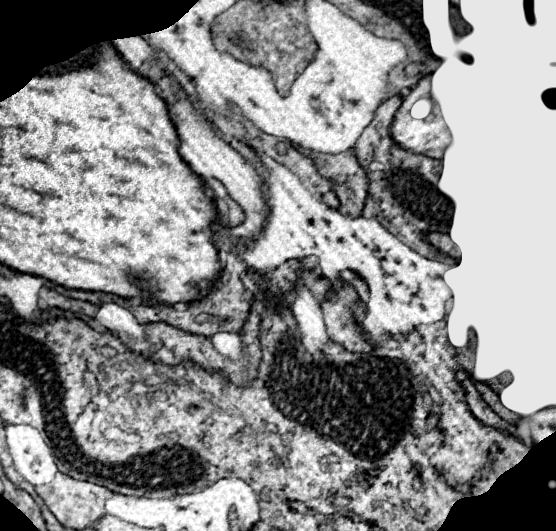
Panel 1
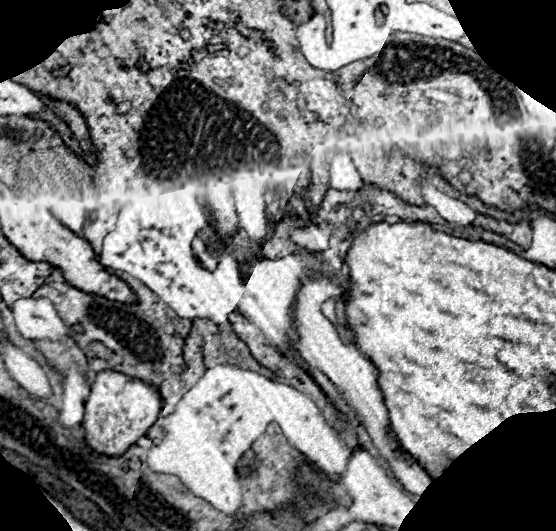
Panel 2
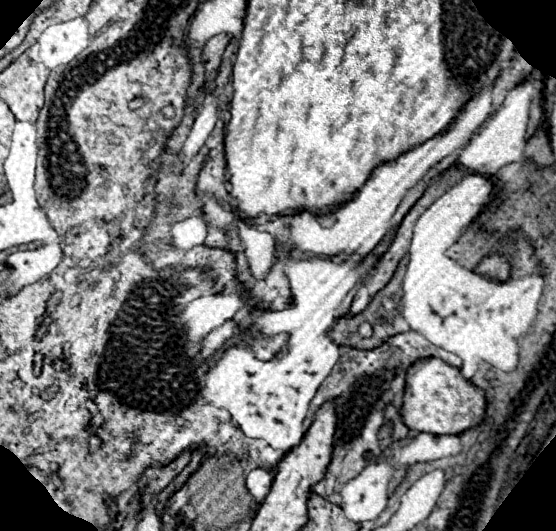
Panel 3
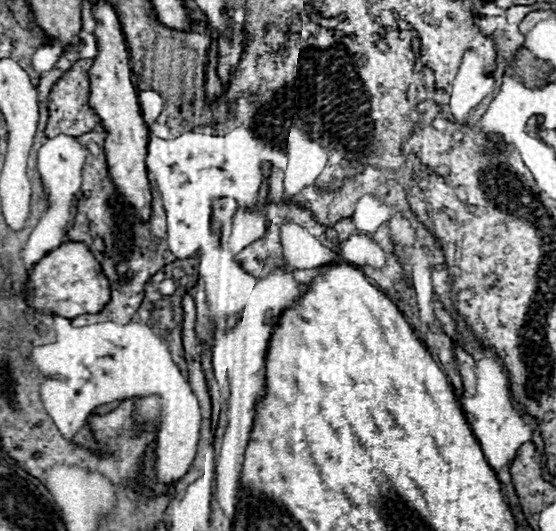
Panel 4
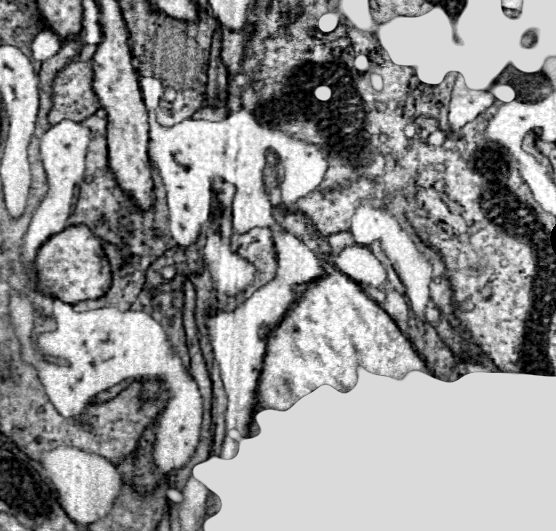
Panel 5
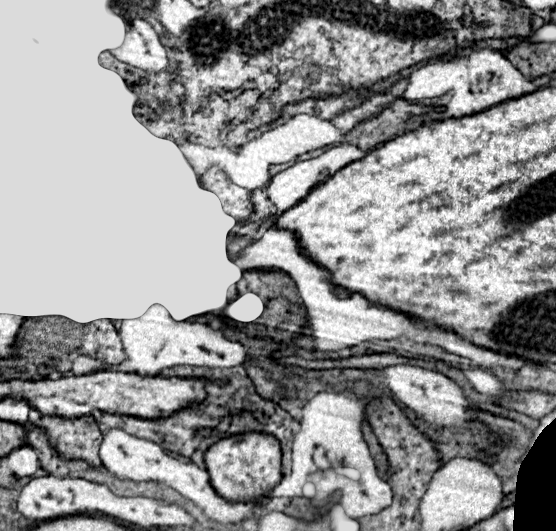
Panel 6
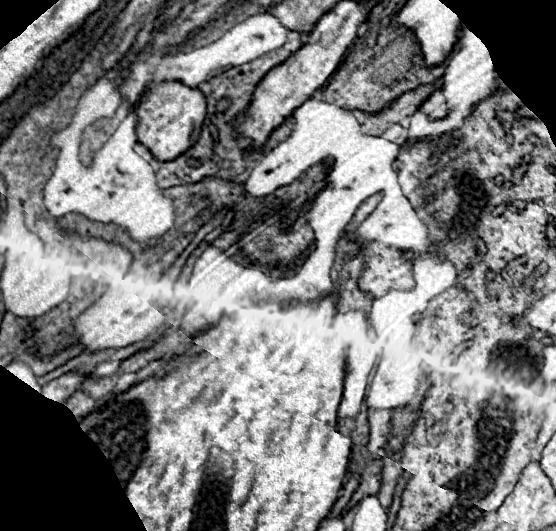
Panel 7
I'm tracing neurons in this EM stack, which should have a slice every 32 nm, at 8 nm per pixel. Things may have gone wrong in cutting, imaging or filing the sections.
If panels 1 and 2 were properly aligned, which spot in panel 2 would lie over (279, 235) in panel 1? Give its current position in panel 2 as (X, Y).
(288, 284)

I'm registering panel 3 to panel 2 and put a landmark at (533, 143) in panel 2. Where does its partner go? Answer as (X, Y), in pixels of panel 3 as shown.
(128, 47)

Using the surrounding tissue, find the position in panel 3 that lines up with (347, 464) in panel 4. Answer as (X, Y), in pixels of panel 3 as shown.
(365, 60)

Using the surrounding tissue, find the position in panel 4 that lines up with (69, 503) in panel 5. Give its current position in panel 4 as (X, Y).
(67, 518)

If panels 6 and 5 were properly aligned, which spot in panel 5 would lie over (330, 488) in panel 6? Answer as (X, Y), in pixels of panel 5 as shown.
(67, 353)

